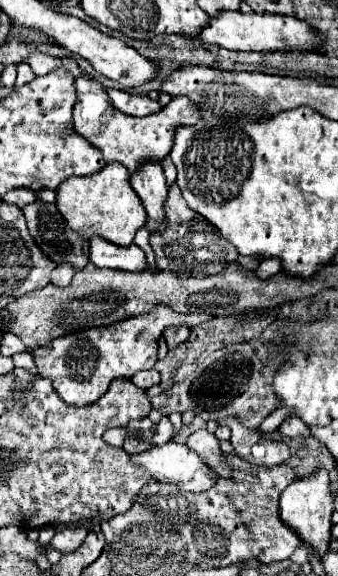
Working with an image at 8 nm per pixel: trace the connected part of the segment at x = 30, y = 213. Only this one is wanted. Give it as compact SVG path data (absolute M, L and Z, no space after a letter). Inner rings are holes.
M35 201L23 207L27 227L35 243L45 251L49 259L59 263L69 263L75 269L83 269L89 263L89 243L65 225L55 203Z

